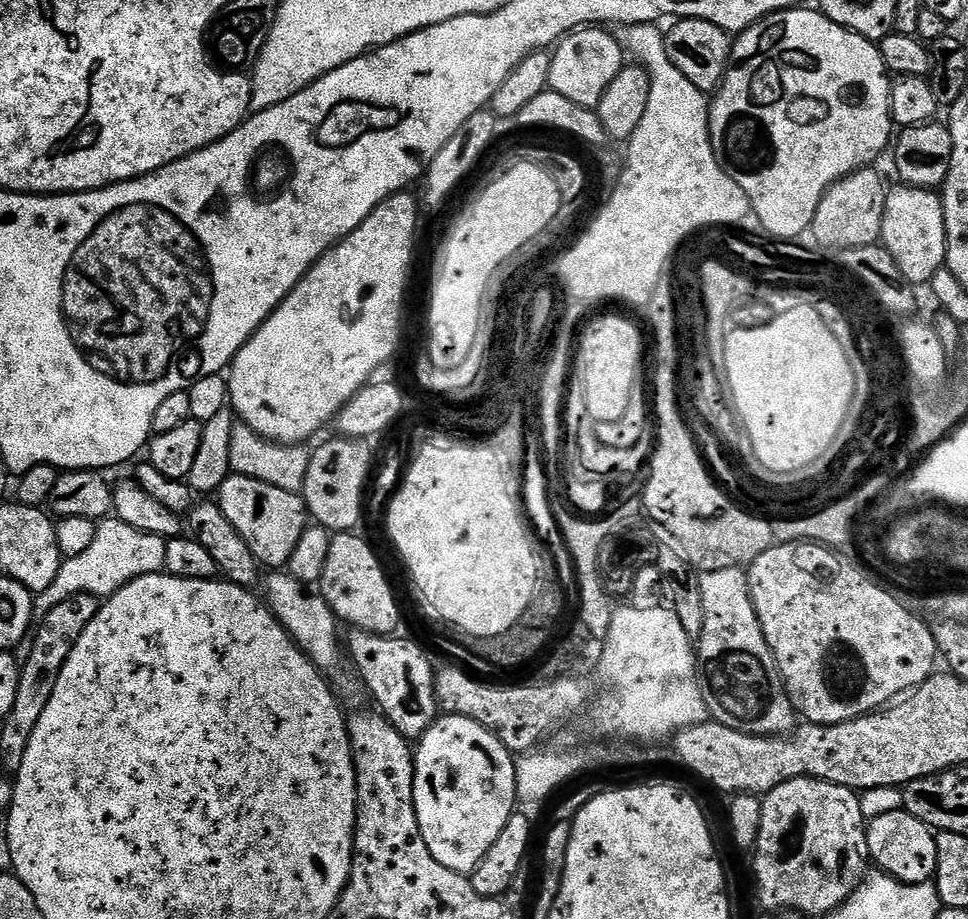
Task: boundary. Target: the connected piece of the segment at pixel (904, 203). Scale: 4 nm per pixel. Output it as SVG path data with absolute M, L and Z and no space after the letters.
M906 183L899 187L888 188L880 235L882 247L892 255L894 262L898 262L898 270L902 270L913 286L927 285L948 259L944 202L933 189L915 188Z

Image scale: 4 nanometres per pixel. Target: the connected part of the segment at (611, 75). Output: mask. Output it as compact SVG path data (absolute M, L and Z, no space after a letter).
M585 26L568 33L555 45L548 86L551 91L562 94L562 98L570 98L570 102L578 102L578 106L594 110L599 106L602 94L606 94L606 86L618 78L625 66L626 52L615 35L600 26Z

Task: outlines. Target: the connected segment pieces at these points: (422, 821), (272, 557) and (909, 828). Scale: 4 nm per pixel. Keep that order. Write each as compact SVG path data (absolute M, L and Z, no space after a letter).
M439 715L430 730L417 741L414 750L415 780L414 804L415 816L422 832L423 841L430 854L442 866L455 873L470 876L482 858L494 846L506 822L515 815L517 794L516 760L502 741L481 723L474 722L465 715Z
M228 475L220 487L218 503L222 514L230 518L230 526L238 530L254 558L268 570L280 570L287 565L290 554L294 554L294 546L298 546L298 538L302 538L304 529L310 524L309 510L302 495L252 477Z
M899 808L890 814L871 817L866 827L868 854L871 863L879 871L903 884L927 884L935 877L938 866L937 833L929 824Z

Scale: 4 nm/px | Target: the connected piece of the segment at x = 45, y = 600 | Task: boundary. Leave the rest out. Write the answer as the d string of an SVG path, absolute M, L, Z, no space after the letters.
M105 518L97 523L94 543L75 558L64 560L58 570L58 578L54 578L54 582L35 597L35 611L43 614L54 610L58 602L66 602L66 598L74 598L74 594L107 598L132 580L164 572L167 545L165 537L134 530L134 526L126 526L126 522L115 518Z

